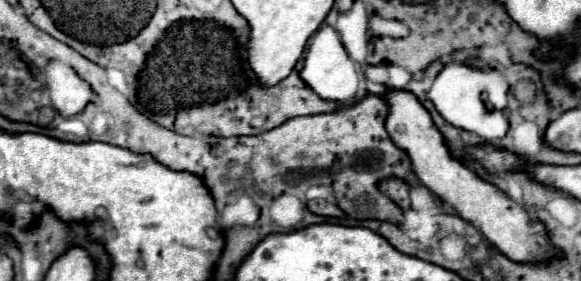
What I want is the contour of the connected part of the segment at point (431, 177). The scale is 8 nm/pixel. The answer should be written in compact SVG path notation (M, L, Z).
M384 87L380 95L388 105L386 131L394 141L394 145L410 157L412 171L424 187L428 187L442 203L450 205L458 213L458 217L480 229L480 233L512 261L518 263L544 261L550 259L552 255L558 255L558 251L548 245L548 235L544 225L532 221L526 207L506 197L492 183L480 179L460 161L452 159L448 147L444 145L442 135L438 133L438 129L434 129L430 113L424 109L424 105L416 99L414 93L394 87Z

